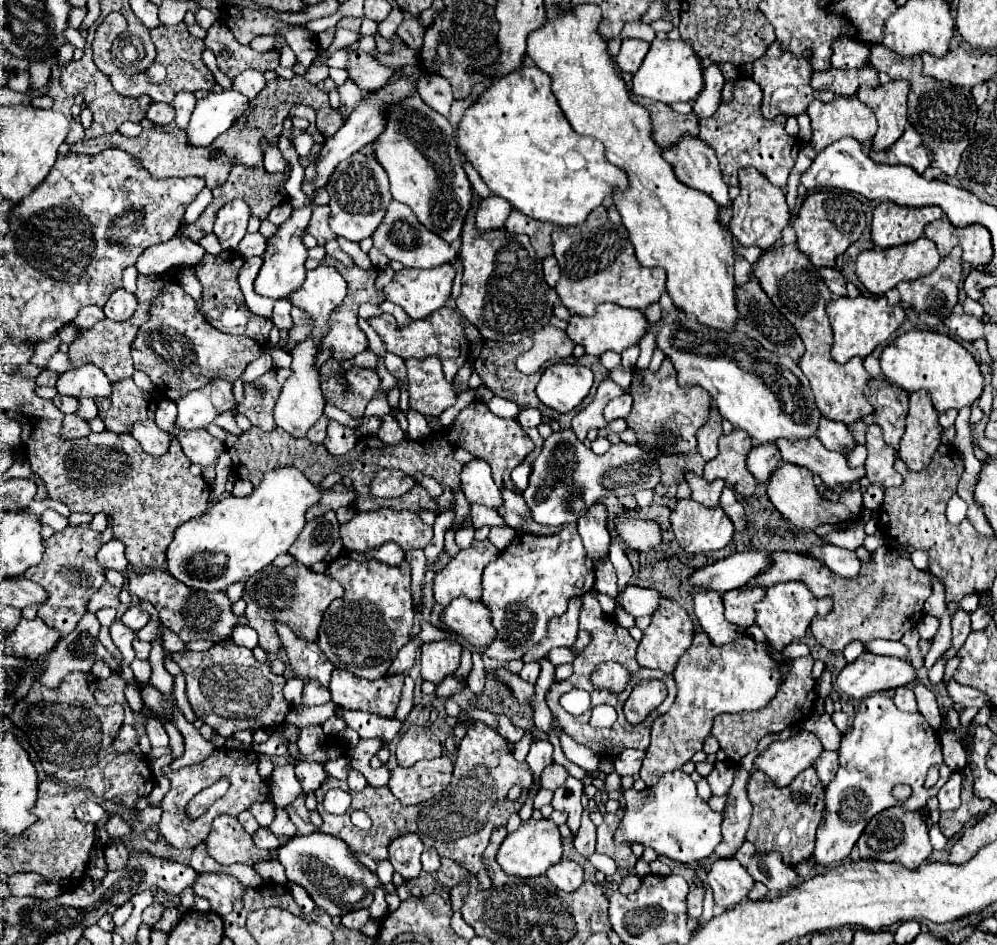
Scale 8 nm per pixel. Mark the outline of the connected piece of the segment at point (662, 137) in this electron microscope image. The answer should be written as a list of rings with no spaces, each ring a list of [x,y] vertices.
[[[631,94],[631,98],[645,106],[651,114],[651,122],[653,122],[653,138],[661,148],[669,148],[677,142],[677,138],[685,132],[697,136],[699,134],[699,126],[697,126],[697,116],[691,112],[687,116],[673,112],[667,104],[663,102],[655,102],[655,100],[647,100],[647,98],[637,98],[635,94]]]

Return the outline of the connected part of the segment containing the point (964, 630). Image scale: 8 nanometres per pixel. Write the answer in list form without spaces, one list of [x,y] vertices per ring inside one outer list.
[[[958,610],[951,620],[952,627],[952,645],[945,652],[947,658],[952,658],[956,655],[957,651],[963,646],[968,635],[972,631],[970,614],[964,610]]]

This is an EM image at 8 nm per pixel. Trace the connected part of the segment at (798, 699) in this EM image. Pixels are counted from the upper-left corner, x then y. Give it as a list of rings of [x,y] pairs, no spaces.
[[[803,656],[789,662],[789,670],[775,694],[775,698],[761,710],[755,712],[741,712],[741,714],[719,714],[713,724],[713,736],[719,740],[721,748],[727,752],[727,760],[731,764],[737,764],[745,754],[753,752],[759,744],[759,740],[769,732],[783,732],[785,728],[799,724],[803,718],[807,718],[813,710],[813,704],[817,700],[815,692],[815,680],[811,676],[813,658]]]

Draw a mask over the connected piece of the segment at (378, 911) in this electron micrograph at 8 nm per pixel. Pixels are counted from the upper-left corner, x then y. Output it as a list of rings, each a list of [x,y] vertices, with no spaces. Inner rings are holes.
[[[376,889],[376,891],[381,891],[381,893],[374,895],[374,900],[368,909],[373,919],[383,916],[383,914],[387,910],[387,903],[385,901],[385,892],[382,889]]]

